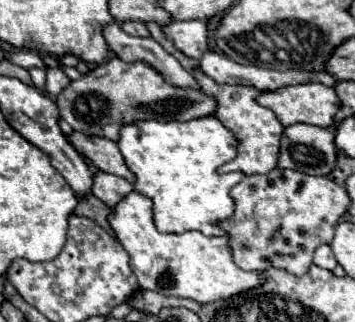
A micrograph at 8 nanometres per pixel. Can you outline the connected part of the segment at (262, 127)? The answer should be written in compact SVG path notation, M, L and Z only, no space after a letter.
M147 23L147 29L151 31L151 37L155 41L161 43L161 47L171 53L181 65L183 69L187 69L197 81L199 81L199 87L213 95L219 103L217 107L217 113L215 117L225 125L229 127L237 139L239 139L239 153L233 161L225 163L219 173L229 173L229 171L241 171L245 175L255 175L255 173L269 173L271 169L277 167L277 159L279 159L279 145L281 145L281 135L283 135L283 125L279 123L279 119L275 117L275 113L267 107L261 107L257 103L257 97L263 93L255 87L245 87L245 85L219 85L215 83L211 77L207 77L201 69L199 69L199 61L197 59L191 59L191 57L185 57L183 53L179 53L179 49L175 49L175 45L171 45L171 41L167 41L167 37L163 37L163 29L157 25L157 23Z

